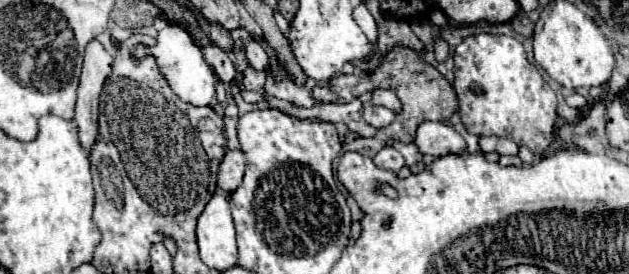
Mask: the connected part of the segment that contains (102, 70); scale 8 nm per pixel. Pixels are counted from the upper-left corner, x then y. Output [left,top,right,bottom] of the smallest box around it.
[75,40,113,154]

